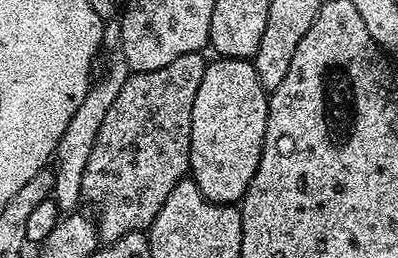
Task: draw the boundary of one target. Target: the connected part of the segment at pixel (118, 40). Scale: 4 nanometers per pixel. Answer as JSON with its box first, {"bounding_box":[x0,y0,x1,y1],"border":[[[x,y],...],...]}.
{"bounding_box":[52,19,130,211],"border":[[[115,19],[105,22],[102,30],[101,48],[114,49],[110,53],[110,58],[106,61],[106,70],[102,73],[102,78],[95,80],[91,84],[90,90],[84,95],[84,103],[76,107],[76,115],[68,119],[68,127],[60,139],[56,150],[56,168],[54,169],[54,191],[52,200],[58,205],[59,210],[74,211],[79,208],[82,198],[82,180],[84,179],[84,167],[88,163],[88,155],[92,155],[92,143],[96,143],[96,135],[100,135],[100,123],[104,123],[104,115],[108,115],[112,103],[116,103],[116,98],[120,96],[120,87],[130,78],[130,68],[124,59],[122,47],[122,23]]]}

